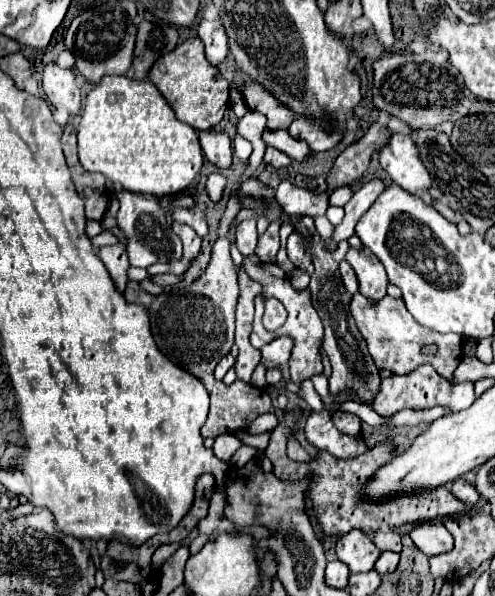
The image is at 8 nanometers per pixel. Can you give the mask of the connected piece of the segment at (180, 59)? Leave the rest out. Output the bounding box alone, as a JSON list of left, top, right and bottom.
[148,38,228,130]

